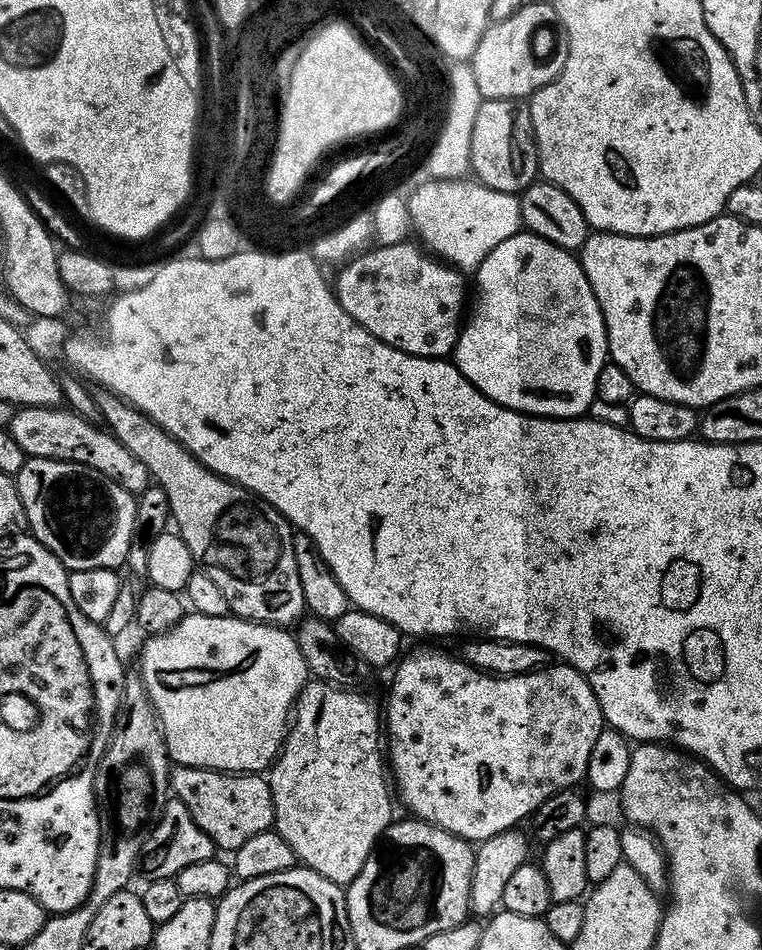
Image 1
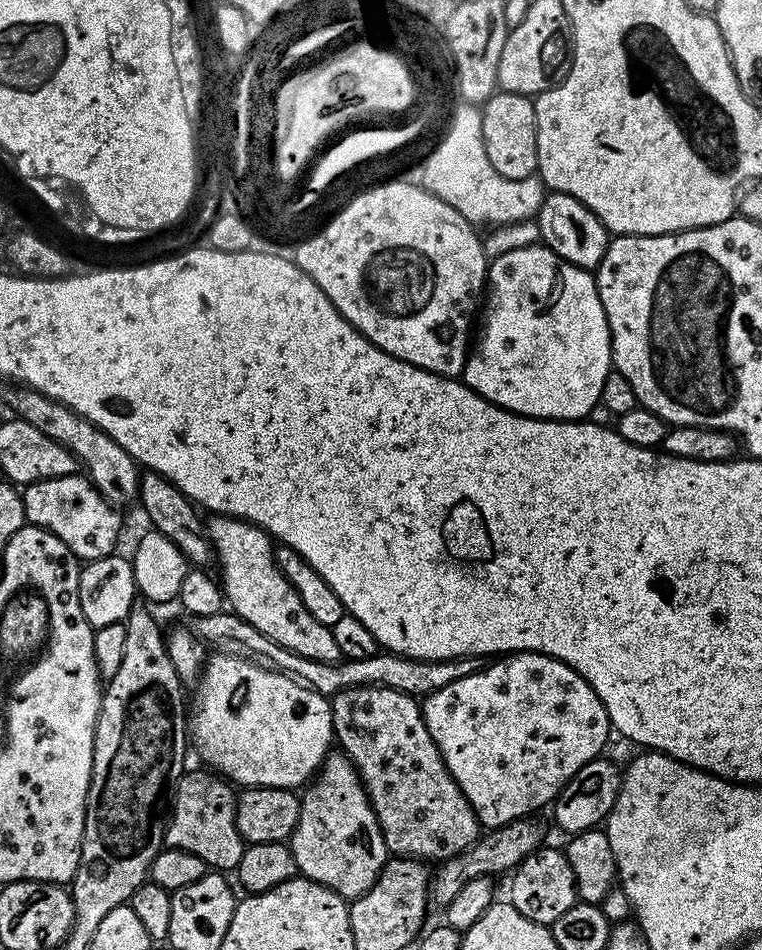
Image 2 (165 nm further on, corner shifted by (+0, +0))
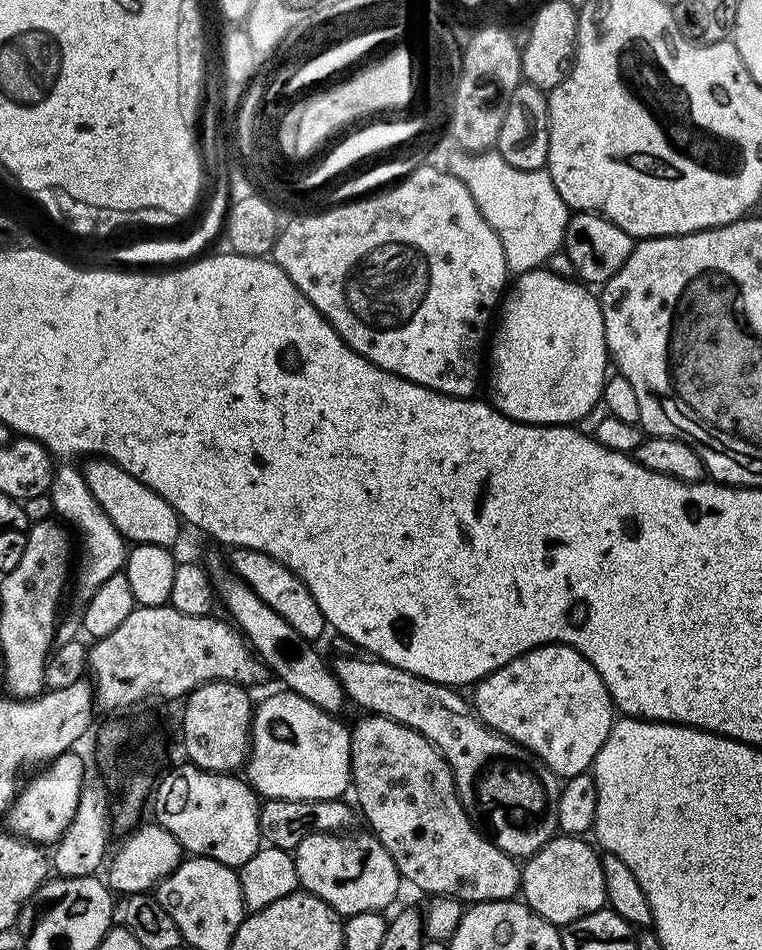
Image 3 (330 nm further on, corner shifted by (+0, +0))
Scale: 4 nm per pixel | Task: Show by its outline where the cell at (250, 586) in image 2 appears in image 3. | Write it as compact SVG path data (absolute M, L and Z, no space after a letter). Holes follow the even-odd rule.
M363 655L340 656L334 664L338 682L342 682L344 695L365 713L385 716L394 722L402 722L418 734L422 734L446 758L456 783L456 793L480 831L513 858L527 858L535 854L546 842L557 835L559 798L562 787L561 777L556 776L535 756L529 748L514 743L510 738L488 728L476 715L471 703L459 696L455 687L435 684L410 674L384 660L365 658Z

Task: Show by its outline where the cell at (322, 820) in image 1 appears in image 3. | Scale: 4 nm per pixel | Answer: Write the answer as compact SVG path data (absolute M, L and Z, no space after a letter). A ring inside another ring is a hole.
M315 832L298 842L294 859L300 888L312 896L322 898L322 902L326 902L344 918L363 912L383 913L384 908L395 902L400 892L400 871L396 868L394 858L386 854L375 836L348 835L352 834Z

